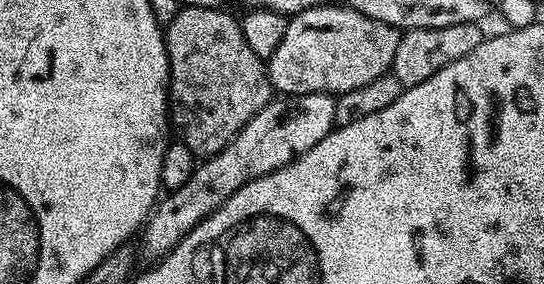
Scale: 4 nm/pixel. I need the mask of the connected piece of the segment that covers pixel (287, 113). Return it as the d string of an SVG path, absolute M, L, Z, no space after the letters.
M331 93L308 94L307 96L287 96L271 99L269 104L257 112L224 146L222 152L205 157L195 168L192 178L180 186L180 190L163 195L141 233L140 252L157 262L183 240L204 218L208 218L227 198L236 194L240 186L256 178L264 178L284 166L288 166L300 154L312 150L320 138L333 132L336 125L334 115L335 97Z

